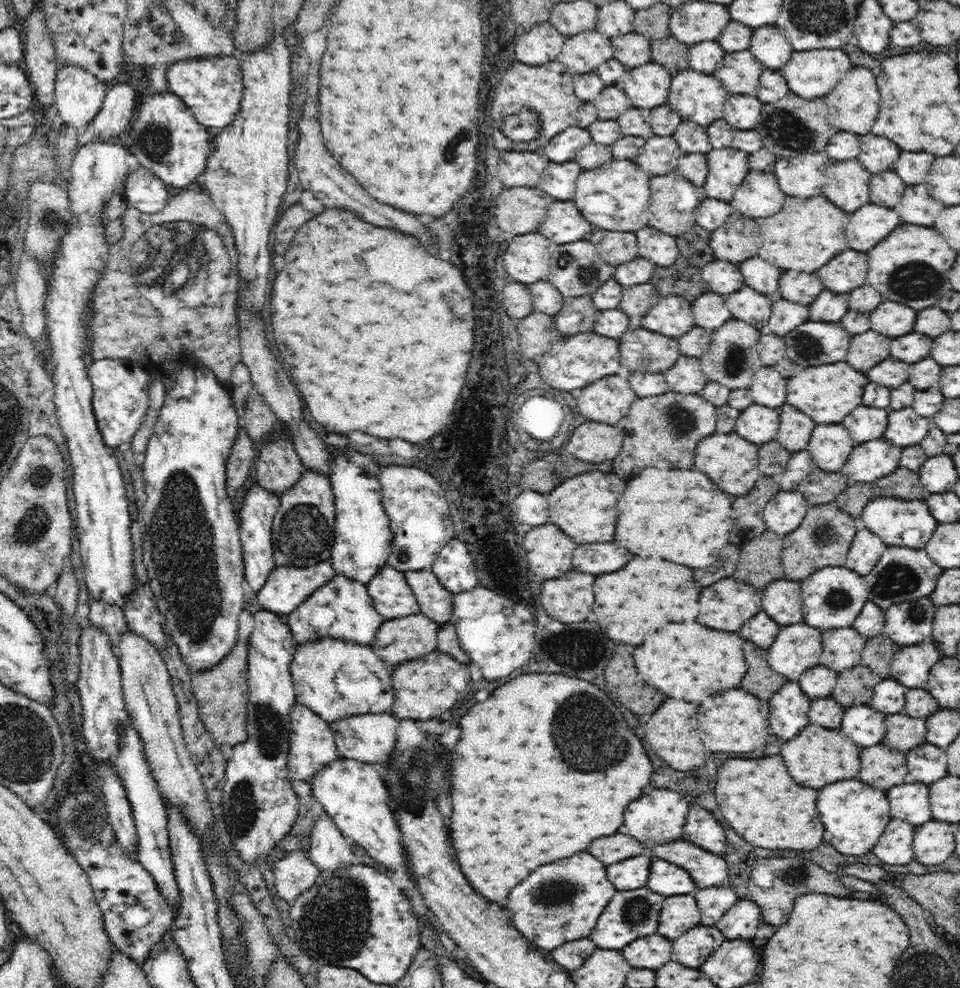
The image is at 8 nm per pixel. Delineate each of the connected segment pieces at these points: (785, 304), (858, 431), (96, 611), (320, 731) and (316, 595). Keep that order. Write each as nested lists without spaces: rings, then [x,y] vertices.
[[[778,300],[772,304],[769,322],[766,324],[767,332],[784,337],[787,332],[794,330],[808,320],[808,308],[798,302]]]
[[[858,406],[854,412],[847,414],[841,423],[847,428],[856,445],[880,439],[883,438],[888,424],[888,410]]]
[[[89,596],[89,622],[92,626],[105,632],[112,643],[112,650],[118,654],[117,645],[120,644],[122,632],[127,630],[123,608],[115,604],[100,602]]]
[[[299,701],[295,702],[292,706],[292,712],[290,712],[288,742],[290,748],[288,750],[287,768],[298,781],[310,781],[320,768],[328,766],[332,760],[340,757],[329,722],[320,718],[313,710]]]
[[[338,574],[300,603],[299,607],[288,616],[287,624],[298,644],[329,636],[348,642],[371,645],[384,622],[385,619],[373,605],[372,597],[368,595],[367,586],[358,580]]]

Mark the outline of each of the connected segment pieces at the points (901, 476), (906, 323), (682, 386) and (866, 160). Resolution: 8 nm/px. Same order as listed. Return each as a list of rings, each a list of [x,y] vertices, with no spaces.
[[[898,467],[885,477],[878,478],[876,482],[885,488],[888,497],[914,500],[923,499],[925,488],[919,481],[919,472],[906,467]]]
[[[882,302],[874,312],[872,312],[872,330],[886,334],[886,336],[904,336],[910,334],[914,328],[914,318],[917,311],[898,304],[898,302]]]
[[[682,354],[664,375],[671,390],[682,394],[699,394],[709,381],[702,370],[699,358]]]
[[[870,132],[870,134],[866,134],[864,138],[861,138],[857,159],[868,172],[874,175],[893,168],[899,154],[900,150],[892,140],[876,136],[876,134]]]

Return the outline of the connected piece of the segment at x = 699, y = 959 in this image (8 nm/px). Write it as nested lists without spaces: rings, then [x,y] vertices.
[[[700,924],[674,940],[672,960],[678,960],[690,968],[698,968],[726,939],[718,927]]]

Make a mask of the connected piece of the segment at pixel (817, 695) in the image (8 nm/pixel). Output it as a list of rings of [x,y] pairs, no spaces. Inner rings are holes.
[[[819,662],[800,675],[799,685],[811,700],[831,697],[837,683],[837,673]]]

